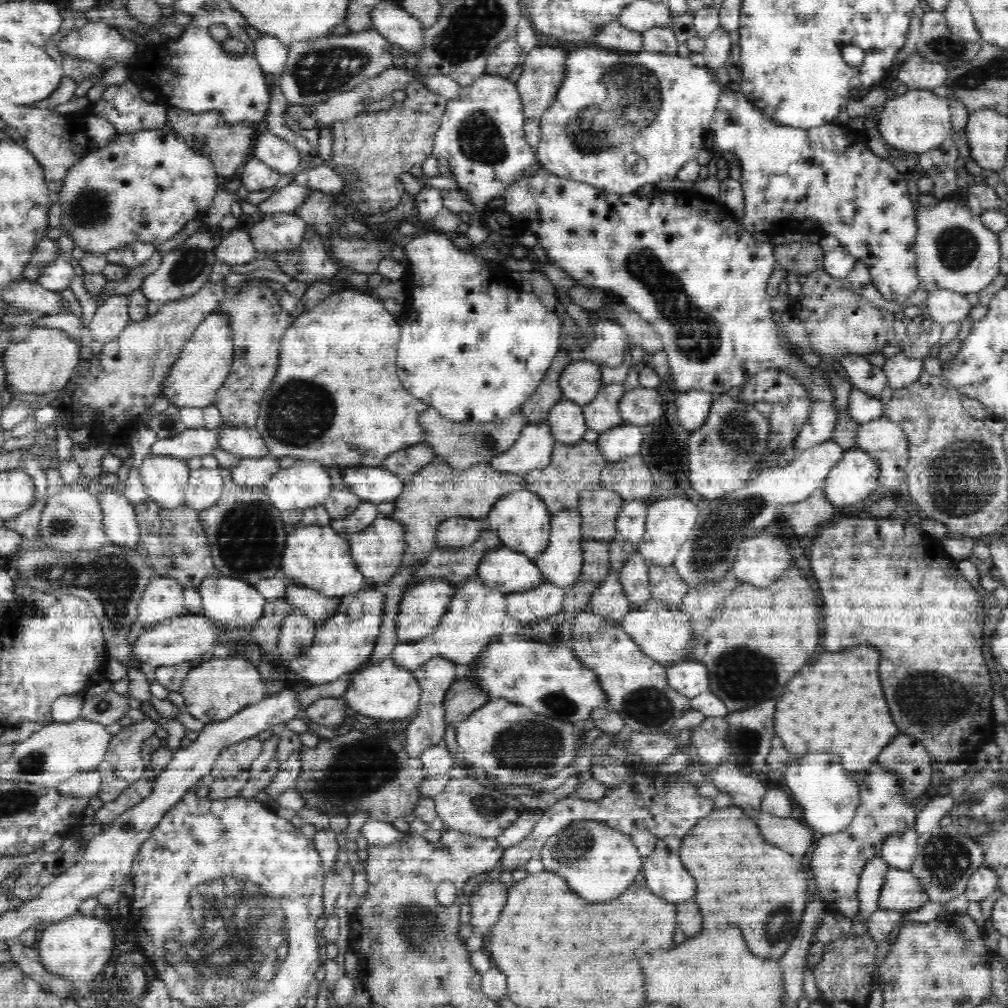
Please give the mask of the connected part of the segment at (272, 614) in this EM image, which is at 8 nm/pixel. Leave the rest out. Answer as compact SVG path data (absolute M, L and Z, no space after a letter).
M286 596L268 600L264 605L262 616L252 630L252 643L259 645L264 658L268 660L275 654L279 640L279 627L287 613L295 611Z

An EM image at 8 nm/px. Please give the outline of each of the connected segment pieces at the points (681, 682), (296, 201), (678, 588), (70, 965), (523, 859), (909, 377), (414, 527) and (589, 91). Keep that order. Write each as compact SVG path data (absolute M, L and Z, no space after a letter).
M695 659L668 666L667 681L676 692L690 699L709 690L708 669Z
M291 182L272 193L272 196L260 203L258 208L264 216L276 213L292 213L312 191L313 188L309 186L298 186Z
M649 565L649 583L652 599L664 601L668 608L678 609L684 595L690 590L673 565Z
M80 913L45 927L37 936L37 956L43 967L56 977L80 986L86 986L101 977L101 972L112 957L114 932L106 918L83 916Z
M632 772L630 778L620 788L612 788L612 790L606 788L606 793L600 800L582 800L571 795L556 801L554 805L543 811L540 820L524 840L505 850L501 859L504 871L524 870L526 863L532 857L541 857L541 850L544 849L550 836L554 836L570 823L579 820L606 822L608 826L628 836L635 830L646 829L659 839L666 839L670 835L679 837L687 835L700 819L708 816L715 809L713 800L700 796L698 790L692 784L686 784L684 780L680 780L678 774L668 776L666 780L650 780L650 776L652 774Z
M902 353L886 358L882 371L887 377L887 385L890 389L900 389L907 384L915 382L924 372L924 358L908 358Z
M435 456L426 466L412 475L406 482L404 494L393 502L396 508L390 517L403 525L406 540L406 551L403 552L400 568L425 562L436 547L434 532L441 521L452 517L486 518L500 497L524 488L523 474L498 472L489 462L459 470L451 468L446 460Z
M579 48L570 52L567 76L556 100L539 118L540 142L536 146L539 164L552 175L586 183L606 192L628 195L645 184L670 180L704 147L704 136L718 106L722 88L706 66L694 65L678 53L637 53Z

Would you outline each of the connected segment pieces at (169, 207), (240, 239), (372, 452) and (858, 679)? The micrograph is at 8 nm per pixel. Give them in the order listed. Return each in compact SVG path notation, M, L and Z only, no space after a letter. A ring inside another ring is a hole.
M168 127L119 133L106 146L86 153L67 170L58 193L61 208L58 227L62 235L72 238L76 248L82 248L93 256L106 256L112 248L120 248L136 240L154 244L166 242L212 204L218 192L216 178L218 174L213 163L188 148L184 139Z
M233 229L222 235L215 258L224 264L246 264L259 257L246 229Z
M337 290L323 298L314 308L304 311L296 317L296 320L284 331L280 339L279 346L279 371L270 388L264 392L263 400L260 400L260 412L256 419L255 430L262 437L264 445L269 450L269 454L276 458L290 456L299 461L310 460L320 462L326 467L360 468L360 467L378 467L388 455L393 452L402 451L413 445L423 443L427 439L428 430L420 425L419 416L428 410L428 405L423 401L416 400L410 392L406 392L396 376L396 344L400 338L401 328L396 324L394 316L388 314L384 309L382 301L373 295L361 293L360 291Z
M856 646L844 652L826 652L820 654L816 662L804 666L802 672L798 672L786 684L786 690L778 700L774 720L776 720L776 736L784 742L790 754L802 756L810 752L836 752L844 760L844 768L848 768L850 774L854 774L856 770L864 770L861 772L863 774L869 769L870 764L873 766L876 763L874 760L878 758L882 748L894 736L898 736L898 728L888 714L888 706L882 694L878 678L878 664L880 664L878 660L880 660L878 650L870 646Z

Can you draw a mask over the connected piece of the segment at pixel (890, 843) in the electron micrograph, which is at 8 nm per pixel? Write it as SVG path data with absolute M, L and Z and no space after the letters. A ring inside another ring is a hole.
M914 830L890 834L881 849L881 856L889 869L911 871L917 856L919 834Z

